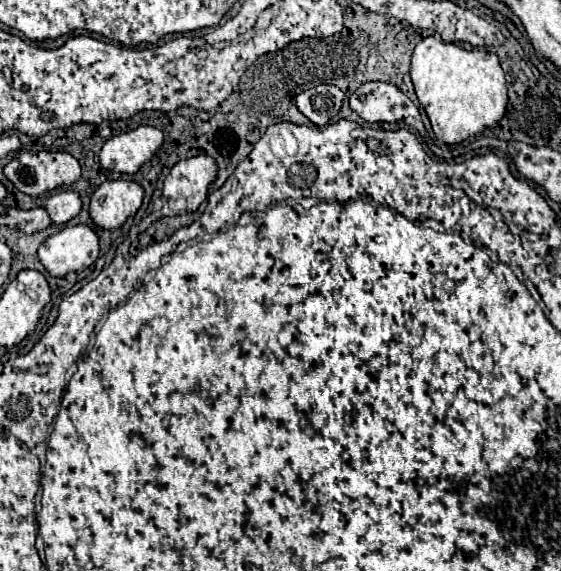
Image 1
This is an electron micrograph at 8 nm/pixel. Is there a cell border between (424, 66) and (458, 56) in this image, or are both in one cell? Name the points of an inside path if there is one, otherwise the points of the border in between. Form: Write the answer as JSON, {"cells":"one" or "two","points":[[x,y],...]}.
{"cells":"one","points":[[441,64]]}

